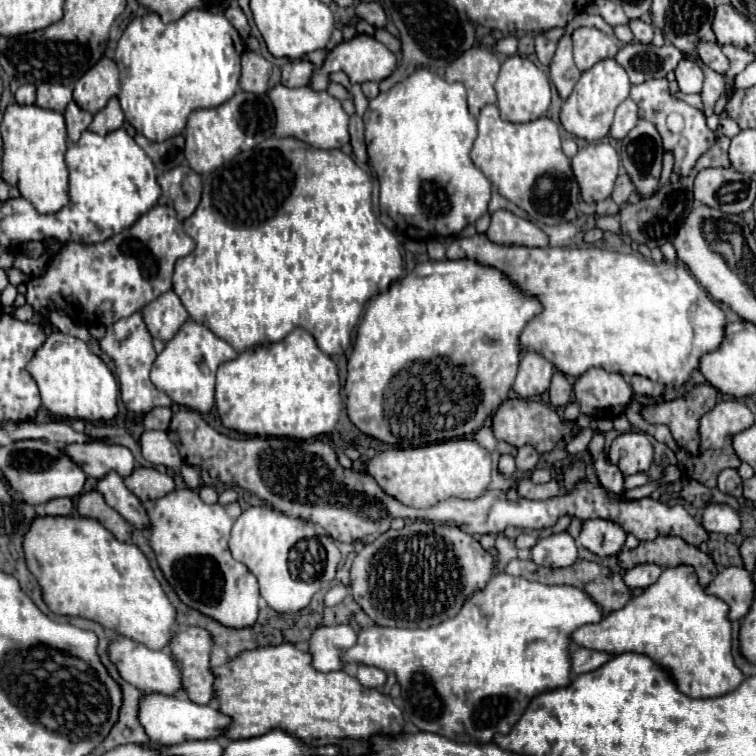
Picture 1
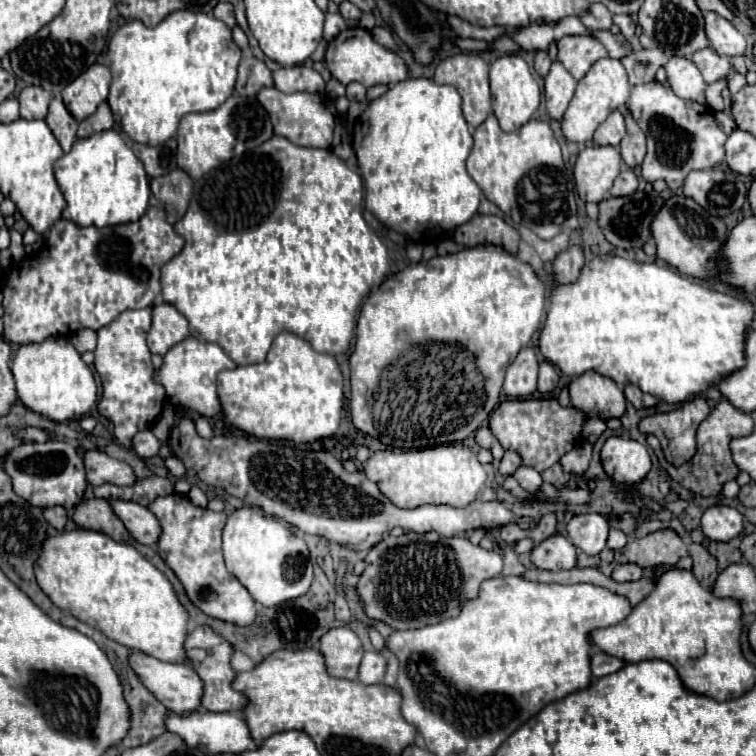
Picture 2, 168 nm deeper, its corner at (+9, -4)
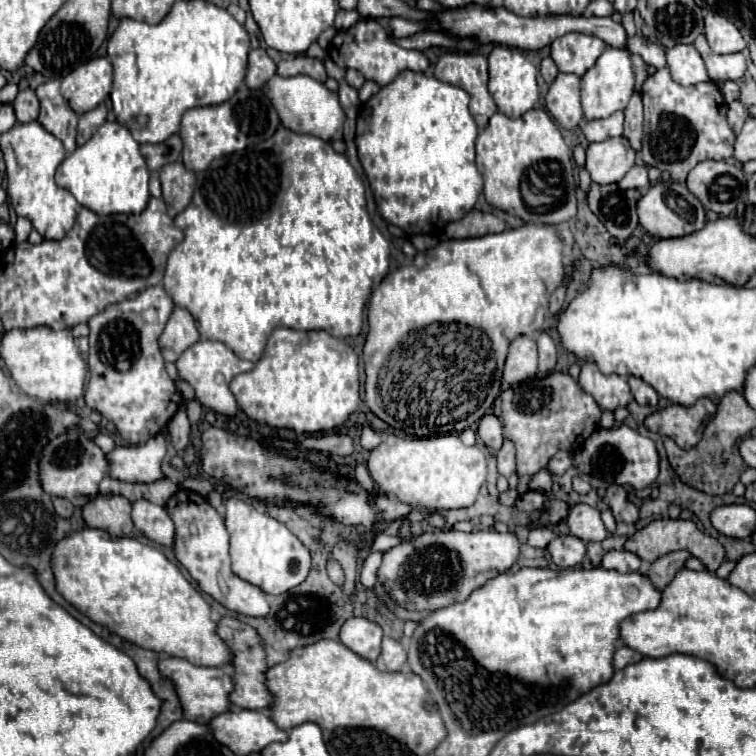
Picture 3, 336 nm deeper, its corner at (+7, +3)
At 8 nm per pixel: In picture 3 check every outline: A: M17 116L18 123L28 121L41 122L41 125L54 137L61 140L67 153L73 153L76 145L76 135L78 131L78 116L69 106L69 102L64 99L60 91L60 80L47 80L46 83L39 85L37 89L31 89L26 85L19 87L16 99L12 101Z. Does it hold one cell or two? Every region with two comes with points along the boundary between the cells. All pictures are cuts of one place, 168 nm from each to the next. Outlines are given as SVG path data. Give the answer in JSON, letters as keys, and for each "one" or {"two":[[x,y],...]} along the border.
{"A":{"two":[[36,89],[35,93],[40,106],[38,117],[35,119]]}}

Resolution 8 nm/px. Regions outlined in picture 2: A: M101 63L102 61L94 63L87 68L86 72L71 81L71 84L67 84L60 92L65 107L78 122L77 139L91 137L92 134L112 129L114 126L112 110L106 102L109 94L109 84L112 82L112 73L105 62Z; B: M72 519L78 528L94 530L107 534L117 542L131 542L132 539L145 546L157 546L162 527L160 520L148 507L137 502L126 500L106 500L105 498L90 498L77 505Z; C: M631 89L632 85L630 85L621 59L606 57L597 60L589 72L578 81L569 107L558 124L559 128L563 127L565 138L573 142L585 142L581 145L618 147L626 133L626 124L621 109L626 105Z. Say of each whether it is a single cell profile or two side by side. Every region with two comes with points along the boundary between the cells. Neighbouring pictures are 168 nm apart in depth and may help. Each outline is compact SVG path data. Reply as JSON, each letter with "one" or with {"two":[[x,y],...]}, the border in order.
{"A":{"two":[[105,102],[103,101],[93,113],[78,123]]},"B":{"two":[[110,500],[109,503],[112,510],[132,538]]},"C":{"two":[[620,110],[618,108],[615,109],[594,130],[591,143]]}}

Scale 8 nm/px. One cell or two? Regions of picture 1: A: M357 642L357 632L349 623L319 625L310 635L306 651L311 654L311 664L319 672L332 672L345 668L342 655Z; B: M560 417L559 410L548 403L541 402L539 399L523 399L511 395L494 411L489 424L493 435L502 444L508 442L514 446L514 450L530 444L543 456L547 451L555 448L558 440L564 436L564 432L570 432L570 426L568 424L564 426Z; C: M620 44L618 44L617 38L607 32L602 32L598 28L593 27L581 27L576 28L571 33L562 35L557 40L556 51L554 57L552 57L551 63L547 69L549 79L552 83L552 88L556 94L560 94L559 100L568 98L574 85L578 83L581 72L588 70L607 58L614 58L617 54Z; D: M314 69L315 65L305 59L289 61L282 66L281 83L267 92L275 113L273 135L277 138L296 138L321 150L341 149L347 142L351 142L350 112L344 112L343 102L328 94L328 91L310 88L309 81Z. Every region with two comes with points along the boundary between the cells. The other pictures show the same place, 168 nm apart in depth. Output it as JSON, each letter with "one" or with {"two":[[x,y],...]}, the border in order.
{"A":"one","B":"one","C":{"two":[[571,33],[572,59],[580,73]]},"D":{"two":[[281,84],[288,87],[308,85]]}}

